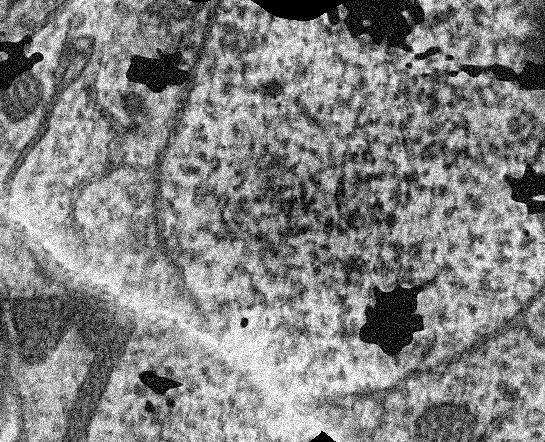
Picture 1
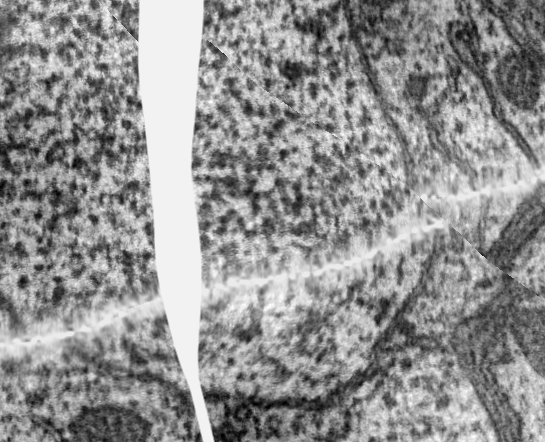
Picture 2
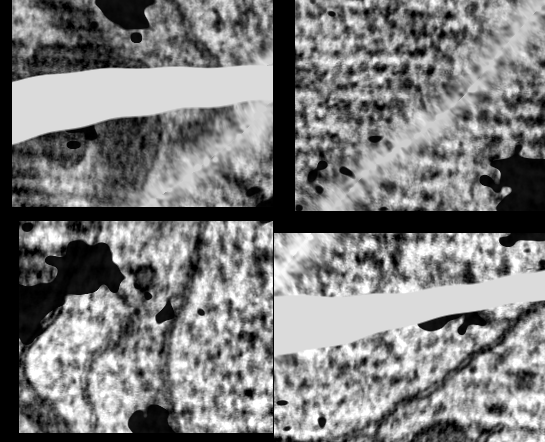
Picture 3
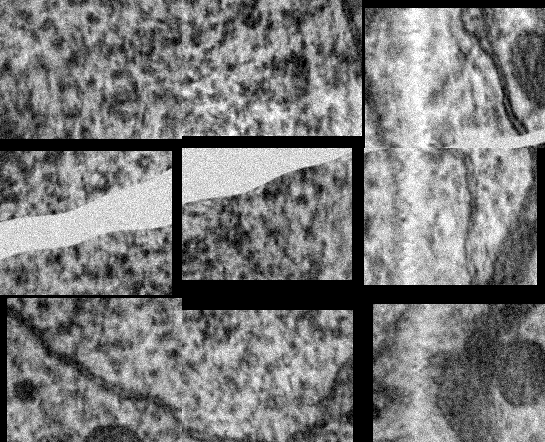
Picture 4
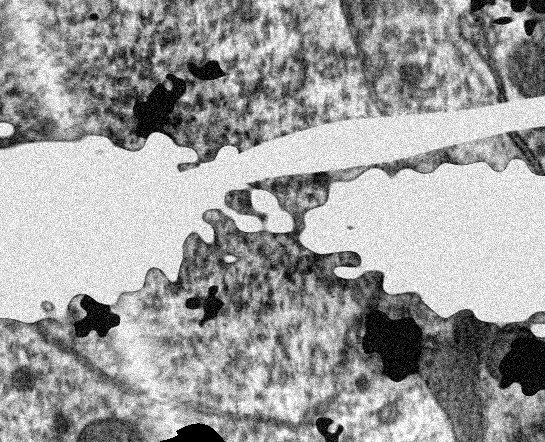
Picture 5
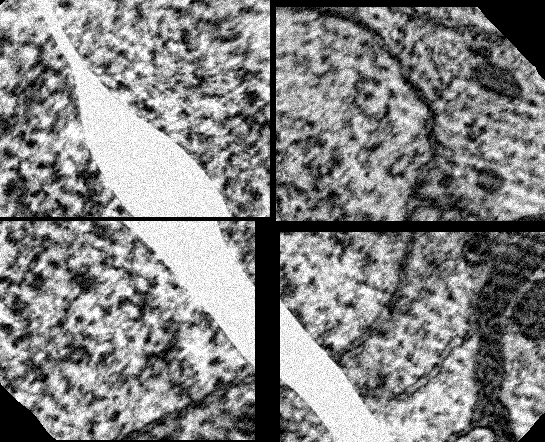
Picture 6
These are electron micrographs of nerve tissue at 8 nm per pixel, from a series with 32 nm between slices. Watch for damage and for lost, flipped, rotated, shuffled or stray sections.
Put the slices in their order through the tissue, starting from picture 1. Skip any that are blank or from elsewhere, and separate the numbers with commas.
1, 2, 3, 4, 5, 6

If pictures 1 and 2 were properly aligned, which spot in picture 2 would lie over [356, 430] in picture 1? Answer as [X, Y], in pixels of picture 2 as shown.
[221, 429]

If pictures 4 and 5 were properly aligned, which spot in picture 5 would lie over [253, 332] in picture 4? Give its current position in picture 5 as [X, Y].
[263, 300]

